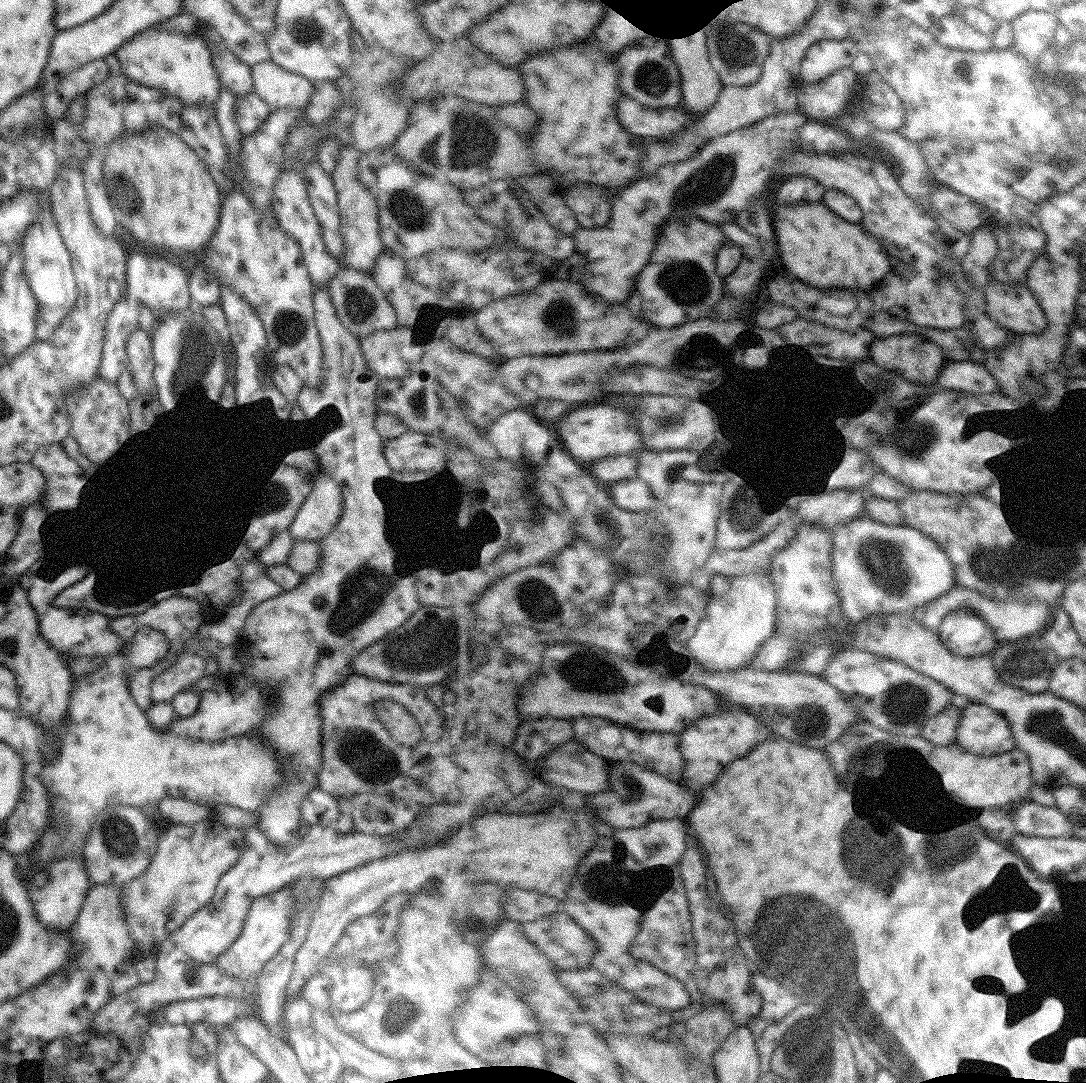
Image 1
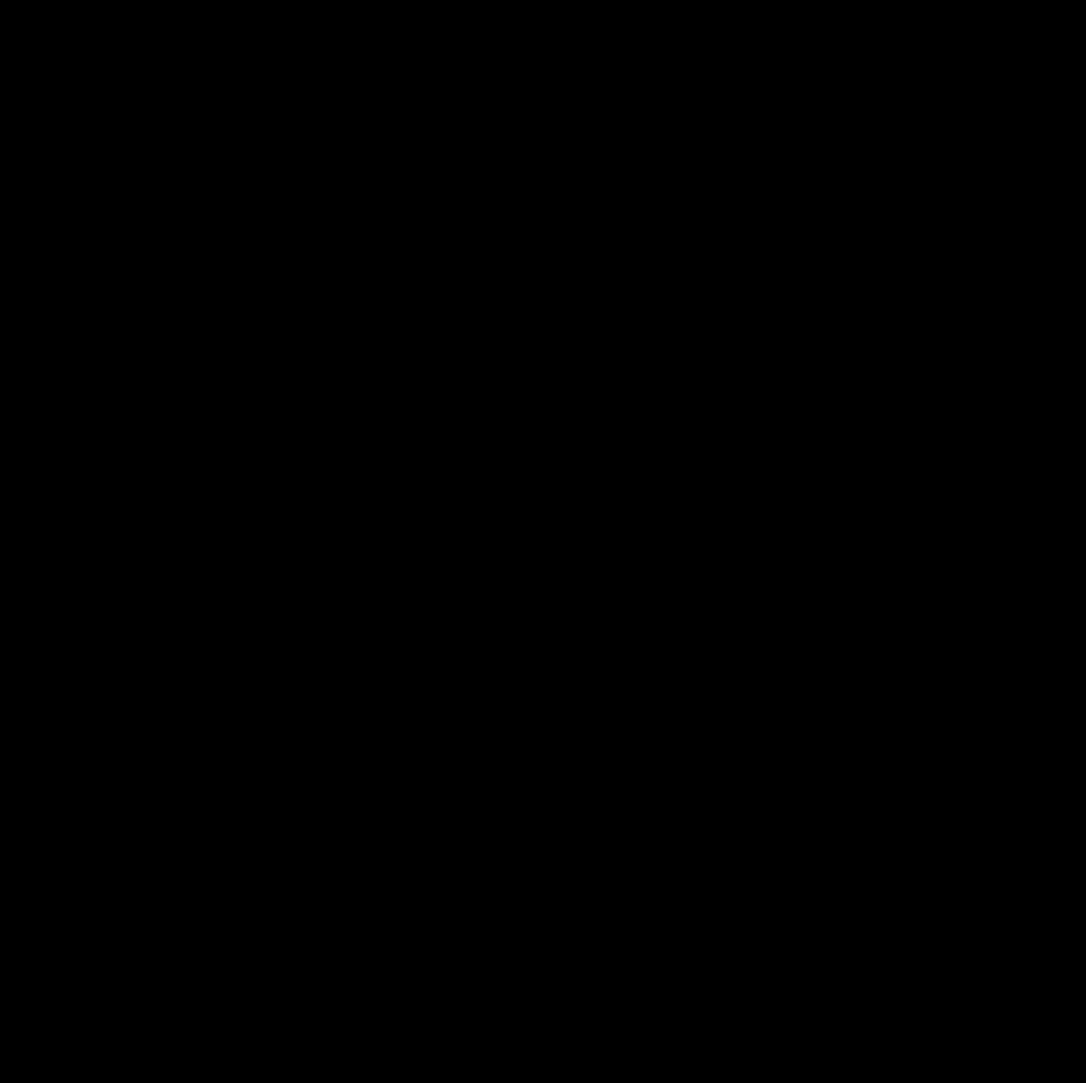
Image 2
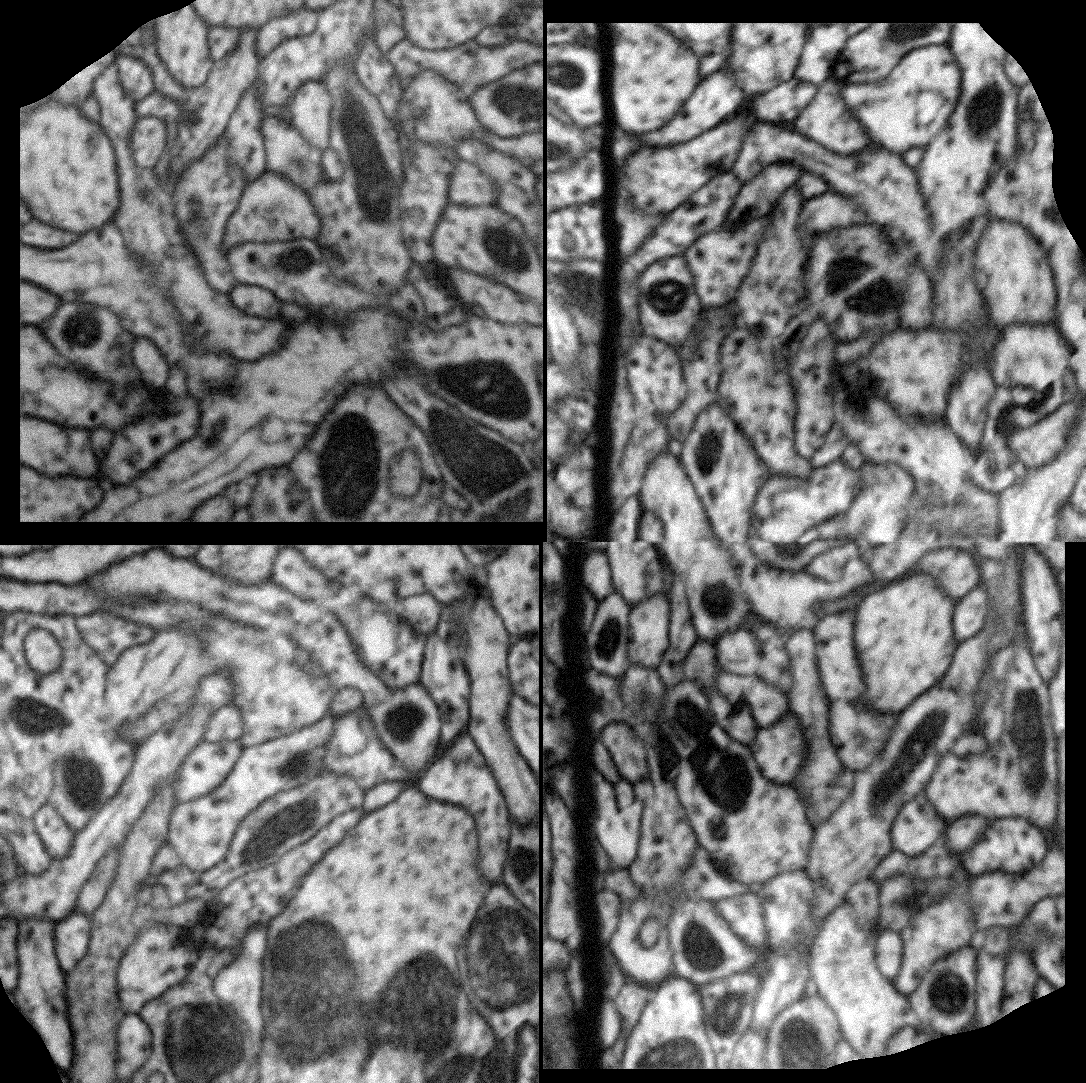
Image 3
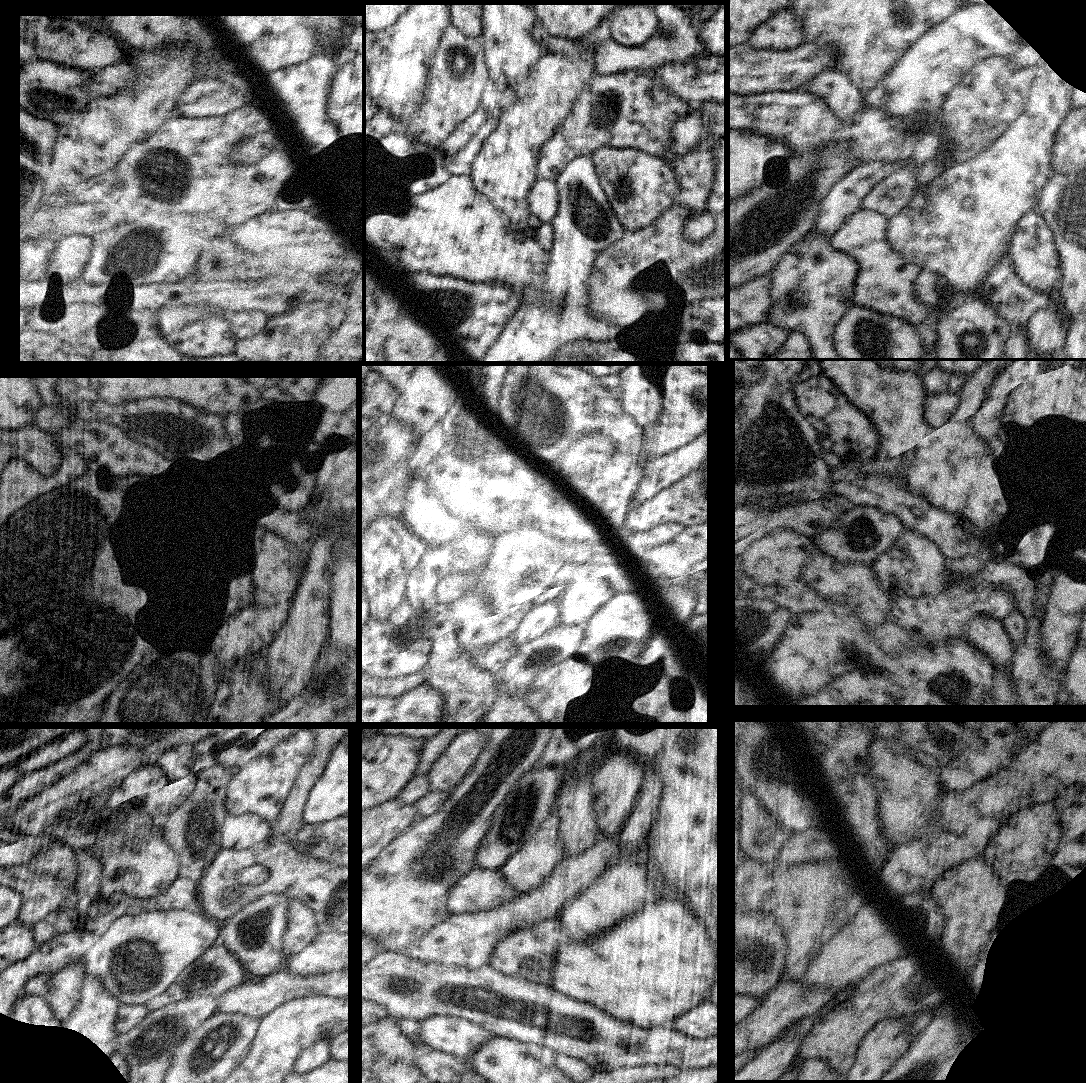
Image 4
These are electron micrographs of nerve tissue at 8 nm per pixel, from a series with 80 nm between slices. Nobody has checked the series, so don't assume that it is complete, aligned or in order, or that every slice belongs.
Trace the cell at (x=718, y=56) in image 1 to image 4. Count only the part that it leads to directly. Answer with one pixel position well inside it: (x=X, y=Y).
(x=841, y=1026)

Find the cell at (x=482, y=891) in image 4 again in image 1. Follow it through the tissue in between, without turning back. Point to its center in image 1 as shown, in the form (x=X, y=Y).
(x=920, y=360)

